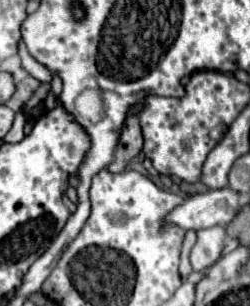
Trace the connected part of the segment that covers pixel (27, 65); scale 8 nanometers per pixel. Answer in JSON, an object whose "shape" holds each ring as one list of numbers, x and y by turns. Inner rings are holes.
{"shape":[[19,41,19,57,21,57,23,69,25,69,31,77,39,79,41,83,49,83,49,81,51,81,51,73,49,73,49,69,43,67,35,57,29,55,29,51,27,51,27,47,25,47,23,41]]}

